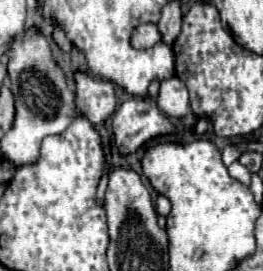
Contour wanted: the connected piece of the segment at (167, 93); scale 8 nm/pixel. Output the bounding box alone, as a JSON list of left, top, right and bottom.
[157,77,191,119]

